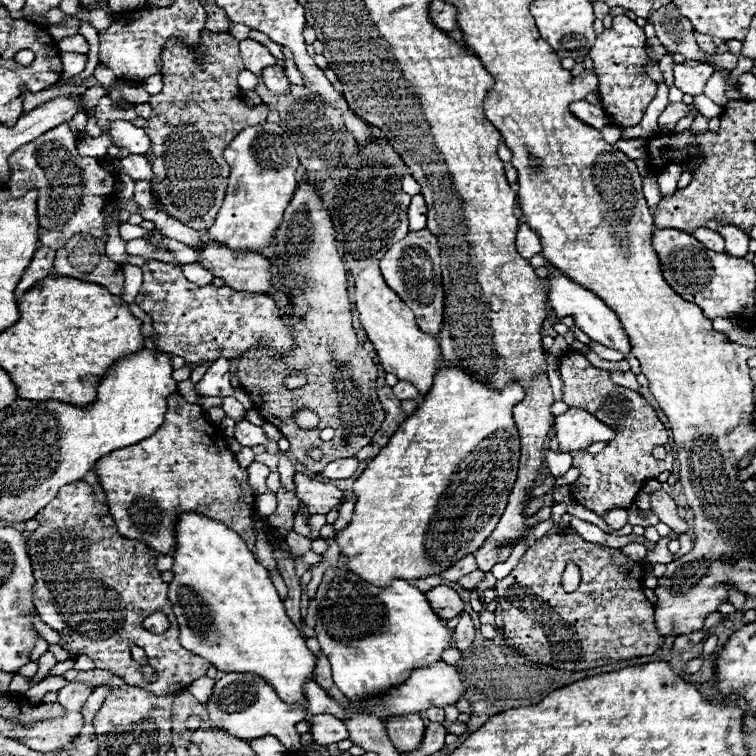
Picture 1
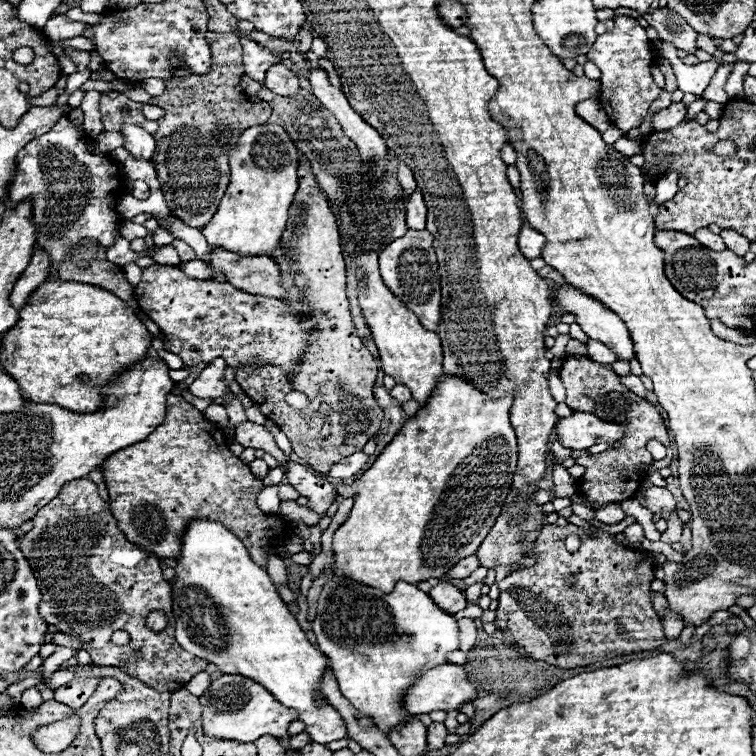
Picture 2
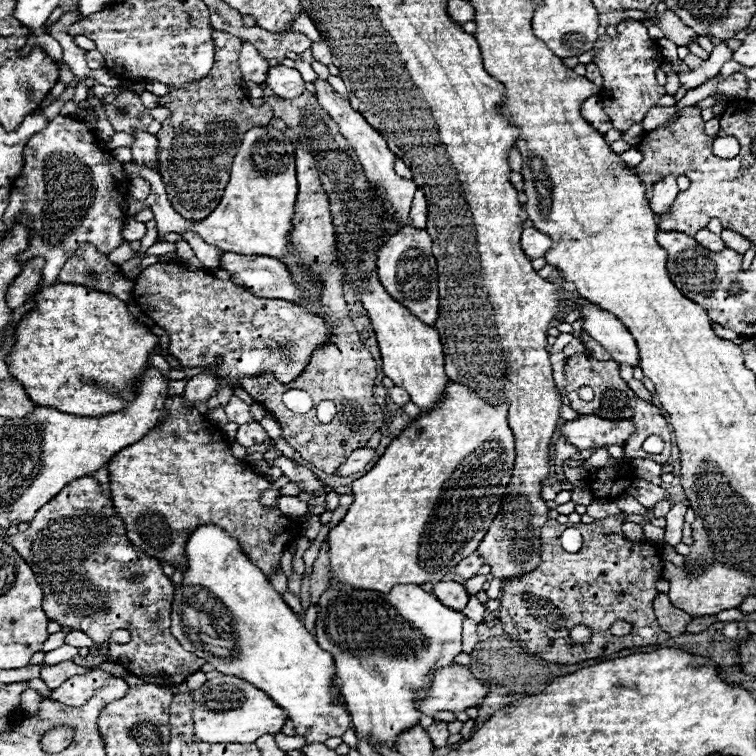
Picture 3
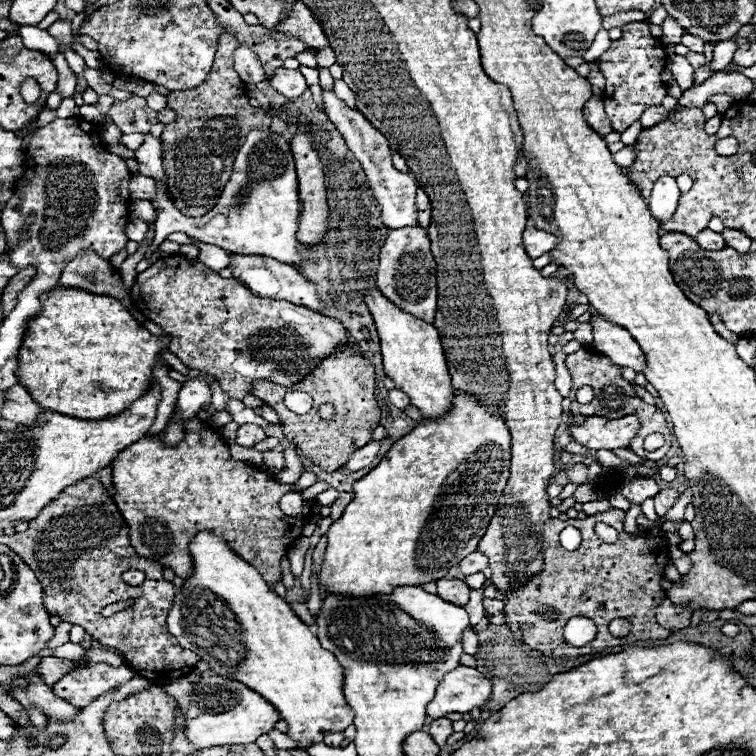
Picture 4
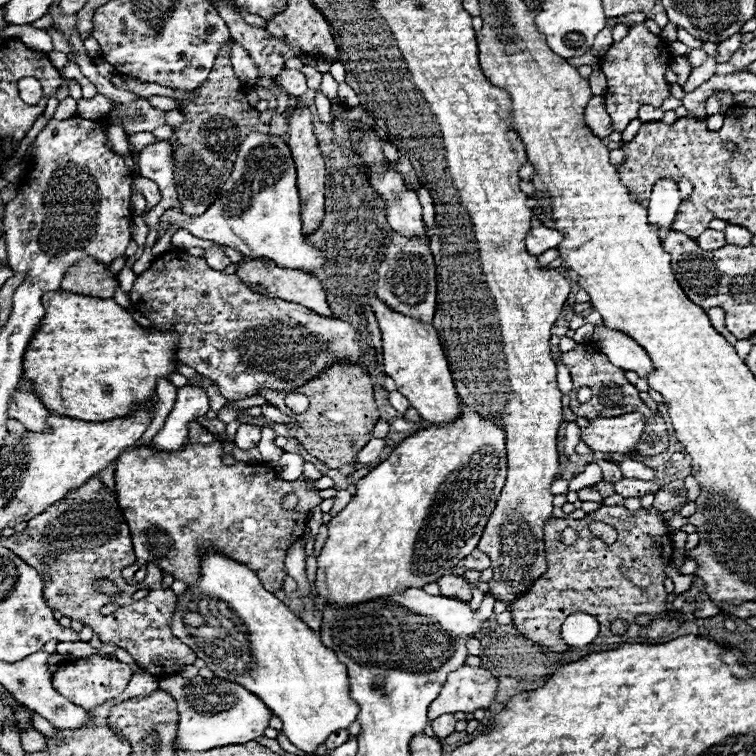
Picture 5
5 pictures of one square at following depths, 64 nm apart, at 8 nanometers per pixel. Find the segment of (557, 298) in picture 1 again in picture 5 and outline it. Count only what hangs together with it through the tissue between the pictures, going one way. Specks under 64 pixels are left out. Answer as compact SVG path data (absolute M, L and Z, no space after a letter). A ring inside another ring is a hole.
M598 326L594 328L592 342L598 342L596 348L622 370L636 372L640 378L648 378L654 372L654 364L644 348L640 348L630 336L624 336L624 332Z

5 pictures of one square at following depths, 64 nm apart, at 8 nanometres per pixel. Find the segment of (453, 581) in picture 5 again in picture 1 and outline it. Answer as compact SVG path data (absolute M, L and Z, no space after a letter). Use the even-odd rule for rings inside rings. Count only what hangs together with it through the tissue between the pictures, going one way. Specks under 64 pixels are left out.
M450 586L430 588L426 592L426 596L428 596L428 602L432 604L432 608L436 608L436 612L440 612L440 616L444 616L444 620L458 616L464 610L464 600Z

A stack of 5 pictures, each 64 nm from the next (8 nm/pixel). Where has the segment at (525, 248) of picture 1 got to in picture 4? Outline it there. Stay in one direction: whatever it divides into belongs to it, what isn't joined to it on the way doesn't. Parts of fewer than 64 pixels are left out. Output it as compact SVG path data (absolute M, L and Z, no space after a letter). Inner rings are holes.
M528 226L524 230L524 246L526 246L526 252L530 254L530 258L538 258L544 252L554 250L556 244L558 244L558 238L550 232L544 232L536 226Z

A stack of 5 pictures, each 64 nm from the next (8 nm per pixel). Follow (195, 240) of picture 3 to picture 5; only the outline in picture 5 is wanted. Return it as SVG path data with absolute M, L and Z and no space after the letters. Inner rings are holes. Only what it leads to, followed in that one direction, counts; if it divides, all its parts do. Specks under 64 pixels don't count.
M214 246L214 248L206 250L204 258L206 258L208 266L210 268L216 268L216 270L224 270L230 264L230 258L224 254L224 250L220 246Z

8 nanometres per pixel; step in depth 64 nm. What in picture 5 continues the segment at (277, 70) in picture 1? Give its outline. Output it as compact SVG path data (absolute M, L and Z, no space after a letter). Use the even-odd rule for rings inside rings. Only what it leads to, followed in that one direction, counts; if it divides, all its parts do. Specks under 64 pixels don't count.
M284 68L284 70L280 72L280 76L276 78L276 82L280 82L282 88L284 88L290 96L302 96L302 94L308 90L308 88L306 88L306 78L304 78L304 74L298 72L298 70L288 70L288 68Z

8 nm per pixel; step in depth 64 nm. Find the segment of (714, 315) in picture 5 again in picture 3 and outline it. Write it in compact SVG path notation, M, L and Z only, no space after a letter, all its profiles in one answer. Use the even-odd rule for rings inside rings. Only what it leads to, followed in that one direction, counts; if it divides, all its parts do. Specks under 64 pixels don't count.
M713 323L712 328L714 330L714 333L718 337L725 339L725 340L733 341L734 343L741 344L744 340L747 339L746 337L744 337L740 334L737 334L736 332L734 332L730 329L724 328L723 326L719 325L718 323Z

